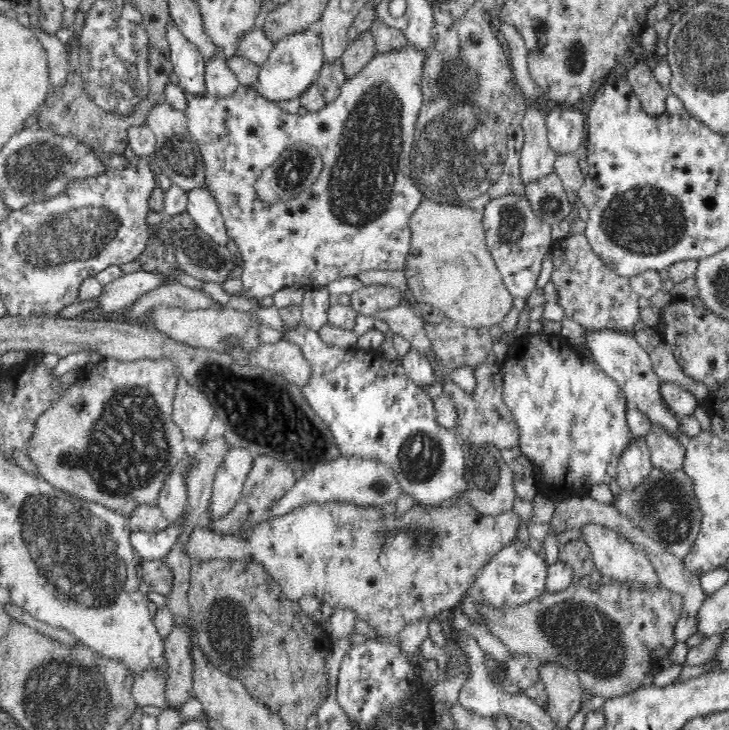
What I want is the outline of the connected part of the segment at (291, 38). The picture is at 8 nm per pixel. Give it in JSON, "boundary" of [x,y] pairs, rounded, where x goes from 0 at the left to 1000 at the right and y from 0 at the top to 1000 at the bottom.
{"boundary":[[[421,38],[406,47],[387,51],[372,68],[368,82],[355,93],[355,104],[348,122],[359,133],[383,142],[410,134],[410,132],[436,107],[443,84],[443,55],[433,42]]]}

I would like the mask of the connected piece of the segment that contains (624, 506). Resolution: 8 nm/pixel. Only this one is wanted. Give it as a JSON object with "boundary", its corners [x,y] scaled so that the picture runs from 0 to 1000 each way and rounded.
{"boundary":[[[896,638],[892,649],[881,658],[881,663],[866,675],[853,673],[841,693],[930,764],[940,764],[952,740],[957,737],[963,700],[949,667],[949,656],[937,644],[916,647]]]}

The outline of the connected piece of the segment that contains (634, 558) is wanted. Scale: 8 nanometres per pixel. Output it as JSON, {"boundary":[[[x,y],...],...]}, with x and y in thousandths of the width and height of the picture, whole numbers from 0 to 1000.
{"boundary":[[[801,718],[796,722],[796,730],[798,730],[797,738],[811,753],[822,797],[840,796],[841,799],[845,793],[845,799],[849,796],[853,800],[879,797],[888,804],[908,803],[904,799],[903,788],[900,788],[900,779],[885,753],[853,734],[846,726],[822,718]]]}

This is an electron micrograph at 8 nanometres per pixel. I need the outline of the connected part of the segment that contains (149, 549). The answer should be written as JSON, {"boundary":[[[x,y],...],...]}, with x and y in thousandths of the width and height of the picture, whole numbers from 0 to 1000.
{"boundary":[[[236,716],[219,729],[185,726],[178,730],[180,748],[198,768],[222,766],[240,747],[246,732],[247,722],[243,716]]]}

